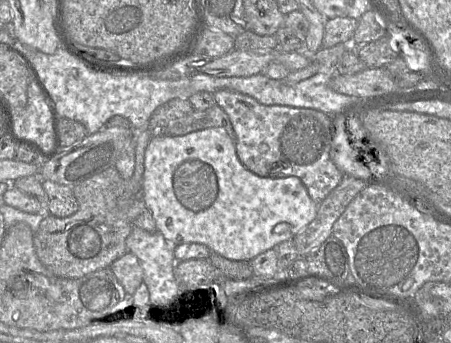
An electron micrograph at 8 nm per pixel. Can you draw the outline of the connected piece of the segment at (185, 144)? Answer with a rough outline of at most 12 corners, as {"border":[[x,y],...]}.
{"border":[[223,128],[152,136],[145,205],[174,245],[236,261],[319,205],[245,168]]}

